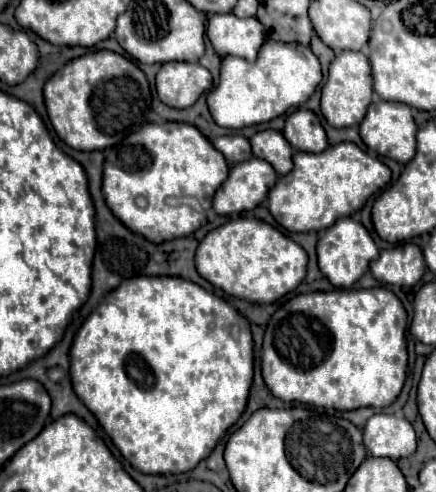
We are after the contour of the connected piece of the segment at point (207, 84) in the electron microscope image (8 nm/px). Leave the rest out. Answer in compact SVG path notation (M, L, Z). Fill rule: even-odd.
M171 61L157 73L159 99L175 109L191 107L205 91L213 87L213 75L199 63Z

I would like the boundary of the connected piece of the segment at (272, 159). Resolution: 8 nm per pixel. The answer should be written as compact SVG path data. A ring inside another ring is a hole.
M265 129L255 133L251 137L251 147L253 155L259 159L267 159L275 167L275 171L279 171L279 175L287 175L291 171L293 147L287 143L281 131Z

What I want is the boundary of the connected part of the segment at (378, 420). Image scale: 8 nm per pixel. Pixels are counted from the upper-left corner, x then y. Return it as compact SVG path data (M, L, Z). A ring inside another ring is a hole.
M377 413L373 415L365 429L365 447L373 457L389 457L389 459L401 459L409 457L415 447L415 429L411 423L397 415Z

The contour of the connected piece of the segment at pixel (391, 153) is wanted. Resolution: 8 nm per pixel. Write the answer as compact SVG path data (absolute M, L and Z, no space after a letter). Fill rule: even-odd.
M377 101L371 103L369 113L365 115L363 123L361 123L361 139L365 141L365 145L383 155L383 157L391 157L399 163L407 163L413 159L415 155L415 133L417 133L417 125L411 113L411 107L405 103L395 103L395 101Z

